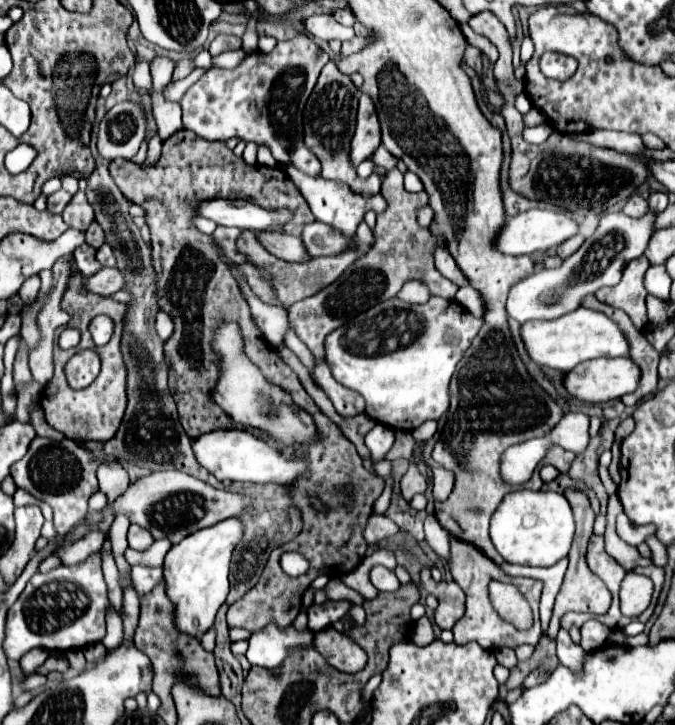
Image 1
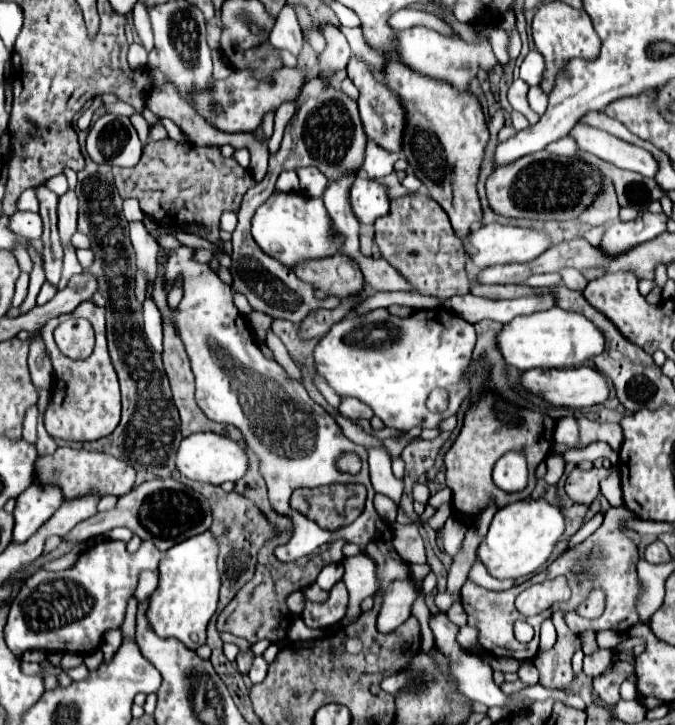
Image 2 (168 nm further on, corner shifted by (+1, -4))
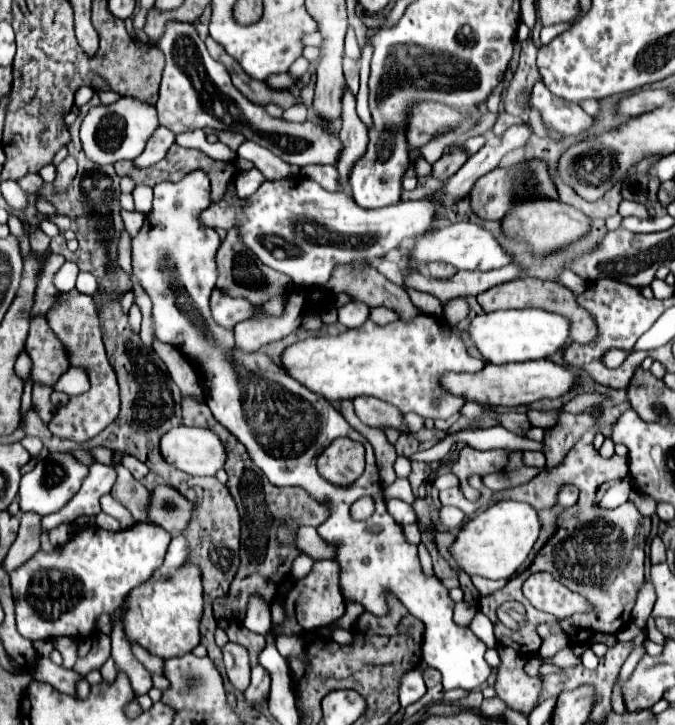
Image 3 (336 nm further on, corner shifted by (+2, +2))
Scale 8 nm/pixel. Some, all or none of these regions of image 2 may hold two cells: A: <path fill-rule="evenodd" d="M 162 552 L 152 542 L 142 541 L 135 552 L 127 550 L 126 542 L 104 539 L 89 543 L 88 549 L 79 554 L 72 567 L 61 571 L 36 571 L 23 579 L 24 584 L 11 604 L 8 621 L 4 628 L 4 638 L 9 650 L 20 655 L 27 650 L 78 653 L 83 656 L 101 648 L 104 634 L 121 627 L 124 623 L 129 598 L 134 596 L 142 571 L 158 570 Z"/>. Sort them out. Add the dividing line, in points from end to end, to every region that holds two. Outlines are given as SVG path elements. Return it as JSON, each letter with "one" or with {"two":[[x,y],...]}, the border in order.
{"A":"one"}

